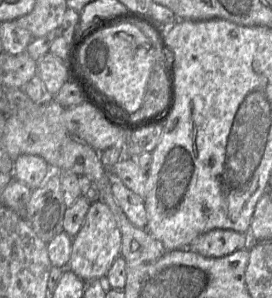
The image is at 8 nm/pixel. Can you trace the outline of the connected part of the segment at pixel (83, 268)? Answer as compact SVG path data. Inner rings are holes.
M100 200L91 203L84 223L72 241L70 262L67 266L85 282L105 277L114 260L120 255L121 232L110 208Z

